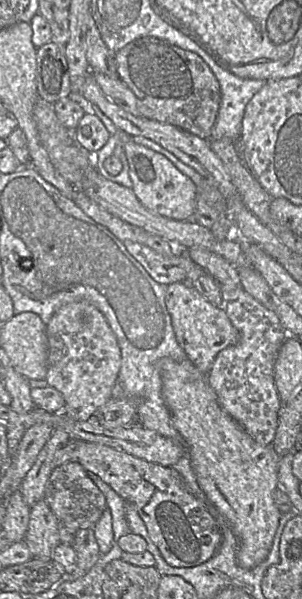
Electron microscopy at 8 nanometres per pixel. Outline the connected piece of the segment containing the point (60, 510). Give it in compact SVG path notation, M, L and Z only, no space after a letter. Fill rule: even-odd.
M77 461L67 462L52 470L46 484L44 500L57 519L59 541L65 545L72 544L78 531L94 529L102 513L107 509L104 494Z

